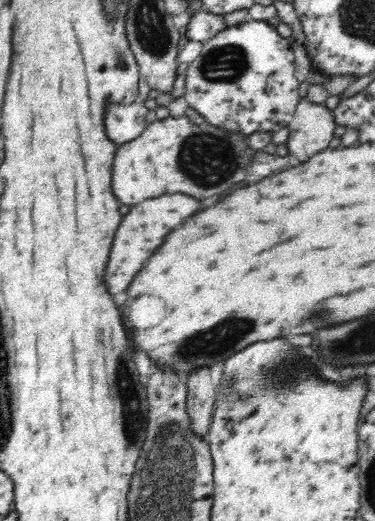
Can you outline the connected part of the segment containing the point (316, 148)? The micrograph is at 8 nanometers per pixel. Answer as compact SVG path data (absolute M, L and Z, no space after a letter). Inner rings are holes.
M301 99L295 114L292 116L286 150L288 155L294 156L296 160L308 160L314 154L328 149L329 142L334 138L333 130L337 127L332 119L332 111L325 108L324 104L316 105L308 99Z

